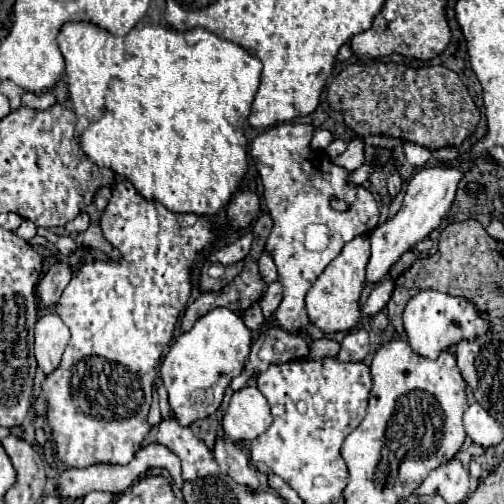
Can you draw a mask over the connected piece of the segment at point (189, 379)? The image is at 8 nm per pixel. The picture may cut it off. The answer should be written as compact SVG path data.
M217 307L203 315L191 331L183 333L169 349L161 363L161 379L169 393L173 415L181 425L191 425L197 419L205 419L221 405L225 389L231 379L237 377L249 357L253 333L245 327L241 315L227 307Z

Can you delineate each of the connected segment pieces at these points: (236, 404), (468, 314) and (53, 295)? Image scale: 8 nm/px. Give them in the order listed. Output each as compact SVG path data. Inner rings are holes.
M247 385L233 393L223 417L223 431L233 441L251 441L273 423L267 399L257 385Z
M435 289L419 291L407 303L403 311L403 325L411 349L427 359L437 359L443 349L457 345L461 339L477 339L477 335L485 335L485 331L491 329L491 325L481 317L481 311L477 311L473 301L465 297L453 297Z
M63 261L53 263L47 269L47 273L43 275L43 279L39 279L39 283L35 287L35 295L37 295L39 307L45 309L45 311L51 309L59 301L63 289L71 281L71 277L73 277L73 267L71 265L67 265Z

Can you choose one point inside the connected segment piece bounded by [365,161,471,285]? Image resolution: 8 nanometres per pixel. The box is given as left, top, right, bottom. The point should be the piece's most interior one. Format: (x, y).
(430, 193)

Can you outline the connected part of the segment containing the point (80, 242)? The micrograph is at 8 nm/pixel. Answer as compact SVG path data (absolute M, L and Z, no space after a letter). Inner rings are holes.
M91 223L89 229L79 233L75 241L77 241L77 247L89 247L89 249L95 249L95 251L103 251L113 261L121 259L121 253L115 247L111 247L111 243L103 237L101 227L97 223Z

